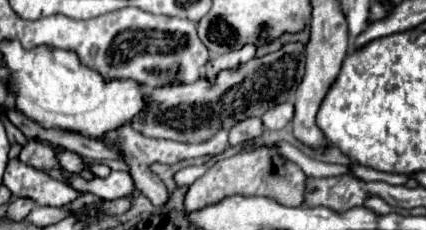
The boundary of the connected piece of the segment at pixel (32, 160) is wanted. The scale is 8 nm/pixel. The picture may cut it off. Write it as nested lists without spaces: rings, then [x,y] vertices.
[[[29,140],[27,146],[21,150],[19,154],[19,160],[31,168],[37,168],[37,170],[43,170],[47,172],[53,180],[59,180],[63,184],[67,184],[67,178],[63,174],[63,168],[57,160],[57,154],[51,146],[43,146],[35,140]]]

